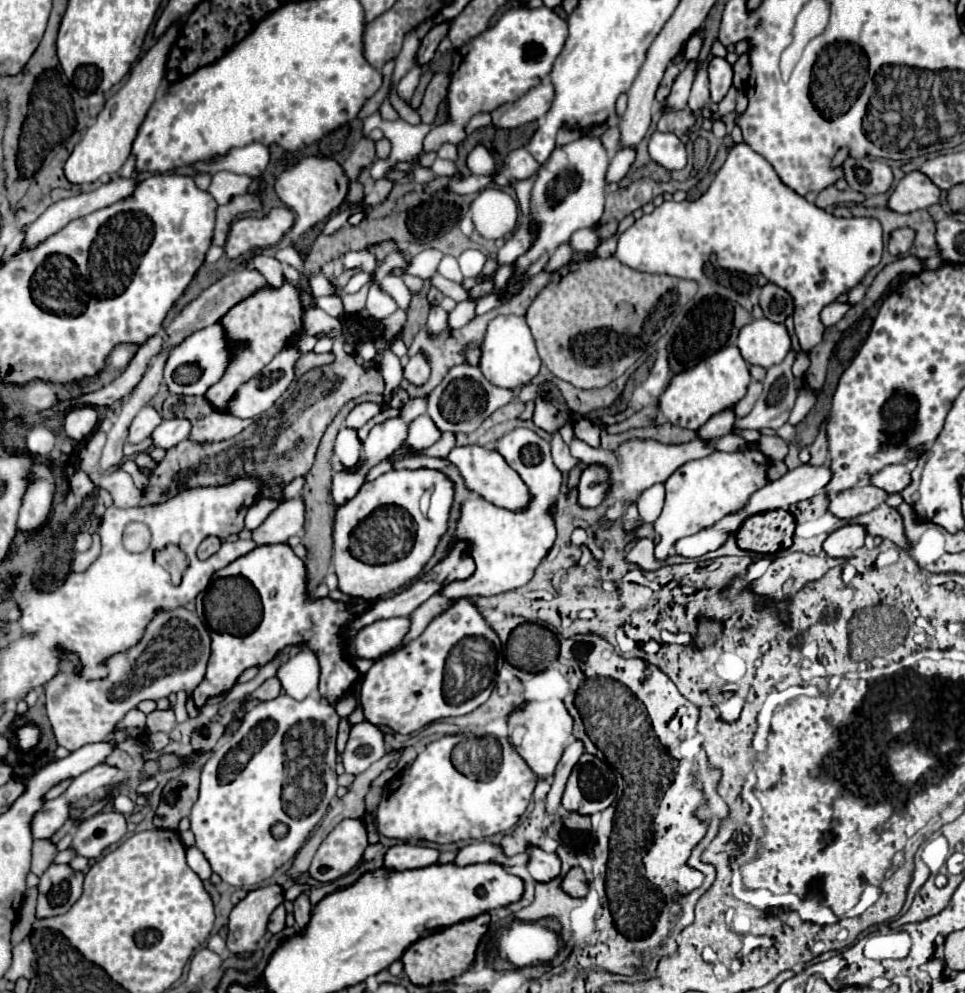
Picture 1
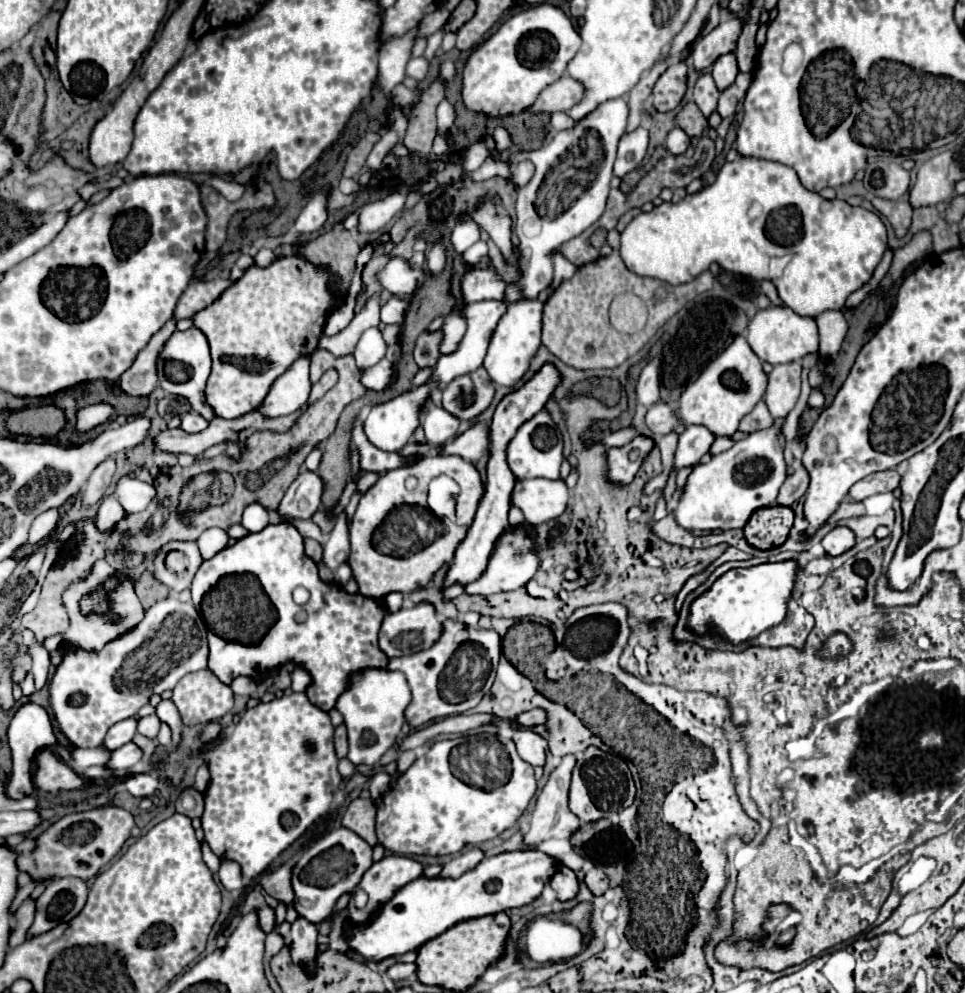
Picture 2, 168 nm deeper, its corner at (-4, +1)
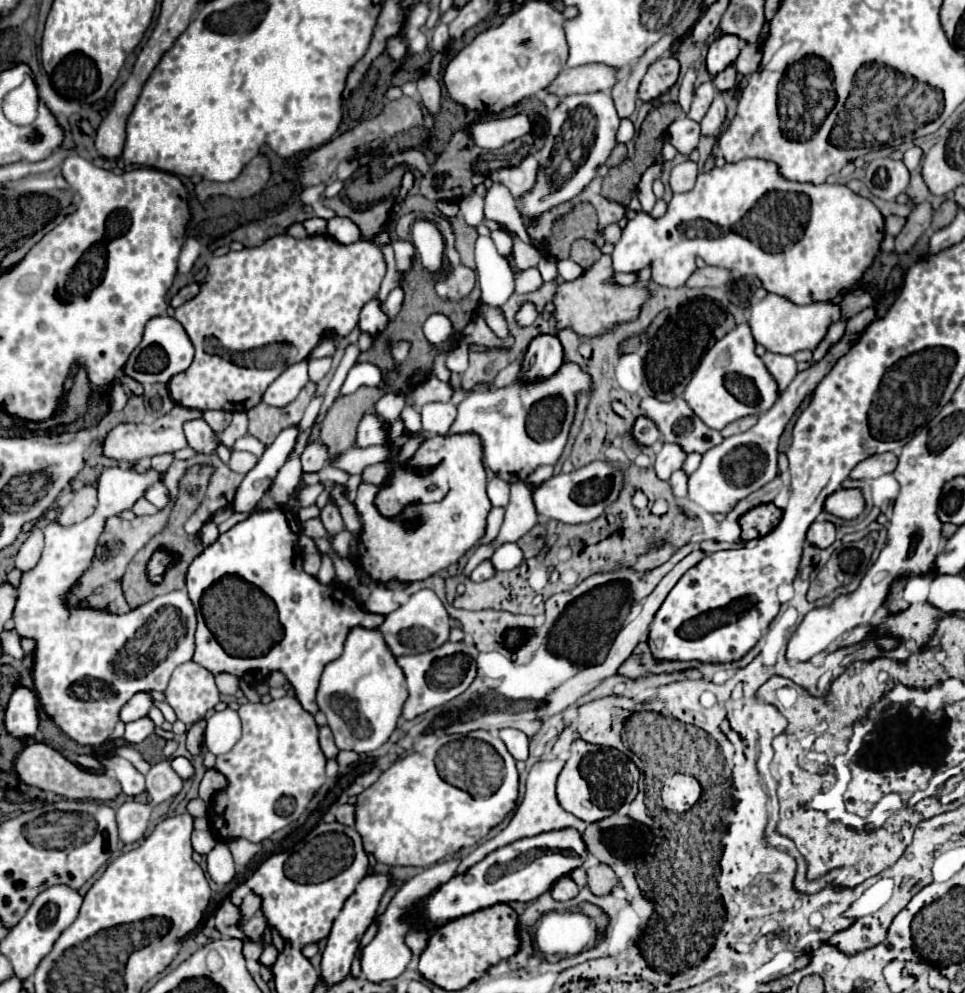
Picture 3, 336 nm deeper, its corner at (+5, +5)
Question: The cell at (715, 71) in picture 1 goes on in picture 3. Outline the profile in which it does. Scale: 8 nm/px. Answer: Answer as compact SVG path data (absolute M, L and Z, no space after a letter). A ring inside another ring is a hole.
M723 34L719 36L707 52L707 70L711 76L719 74L725 70L729 64L733 64L739 56L739 38L733 34Z

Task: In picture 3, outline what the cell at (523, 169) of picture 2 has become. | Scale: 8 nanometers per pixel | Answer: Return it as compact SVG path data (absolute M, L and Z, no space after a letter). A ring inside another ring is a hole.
M527 156L517 166L497 170L495 172L495 180L501 182L503 186L507 186L509 192L511 192L511 196L515 200L519 200L527 192L531 192L535 180L537 180L537 170L539 170L537 158L535 156Z

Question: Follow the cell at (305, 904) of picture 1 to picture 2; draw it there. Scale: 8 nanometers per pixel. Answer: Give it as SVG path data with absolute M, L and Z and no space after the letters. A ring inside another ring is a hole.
M298 918L292 924L292 950L294 950L294 956L302 964L306 964L308 970L312 970L314 954L318 952L316 934L318 934L318 926L308 922L306 918Z

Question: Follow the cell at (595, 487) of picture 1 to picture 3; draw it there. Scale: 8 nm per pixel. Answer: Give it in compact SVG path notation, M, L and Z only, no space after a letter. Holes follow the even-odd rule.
M639 416L635 426L633 426L633 436L637 438L637 442L649 446L649 444L655 444L659 440L659 430L651 418Z

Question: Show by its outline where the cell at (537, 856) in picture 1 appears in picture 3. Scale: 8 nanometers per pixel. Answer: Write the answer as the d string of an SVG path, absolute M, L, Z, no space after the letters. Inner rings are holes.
M559 878L551 890L551 896L555 900L571 900L577 896L577 892L579 892L579 888L571 878Z

